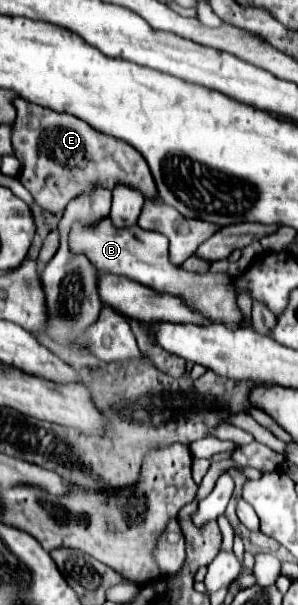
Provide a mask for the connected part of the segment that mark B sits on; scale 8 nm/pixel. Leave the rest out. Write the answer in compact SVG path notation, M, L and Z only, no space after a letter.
M105 218L97 222L95 226L75 224L75 228L69 234L69 246L73 252L83 252L85 256L89 256L89 260L97 266L99 272L127 276L145 286L151 286L153 290L181 296L195 310L205 312L205 316L213 318L215 322L221 322L227 326L237 326L241 322L241 310L235 304L235 292L231 288L231 278L223 274L211 274L211 272L191 274L191 272L185 272L173 266L167 258L169 242L159 232L141 230L137 224L131 228L117 230L111 224L111 220Z

